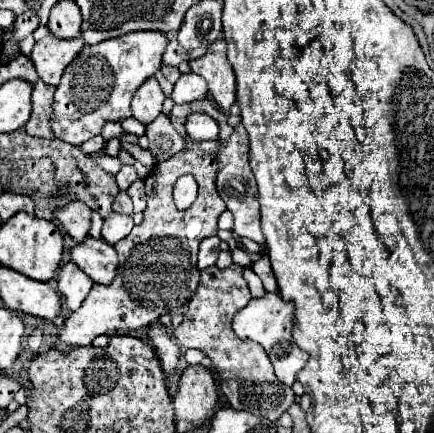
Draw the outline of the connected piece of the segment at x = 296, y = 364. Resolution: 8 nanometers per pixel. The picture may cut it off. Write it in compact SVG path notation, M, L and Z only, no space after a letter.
M266 292L262 298L252 298L246 308L236 312L232 320L232 328L238 334L238 338L254 340L266 350L266 354L272 360L274 374L278 376L280 382L288 386L294 384L296 372L304 368L308 354L302 352L292 340L292 328L294 328L294 304L292 302L284 302L278 294L270 294L270 292Z

